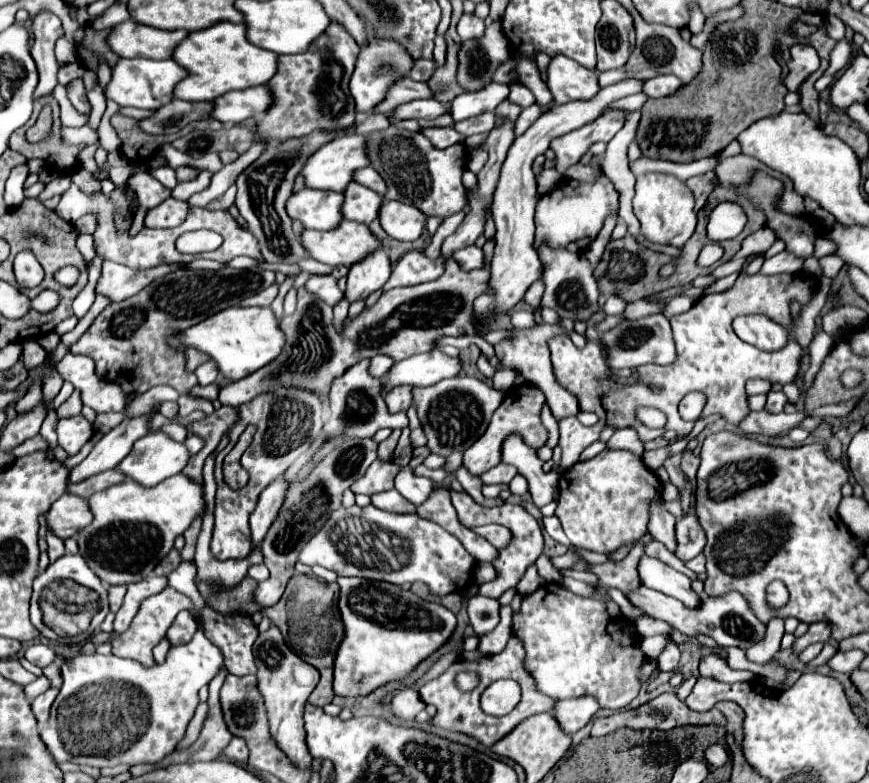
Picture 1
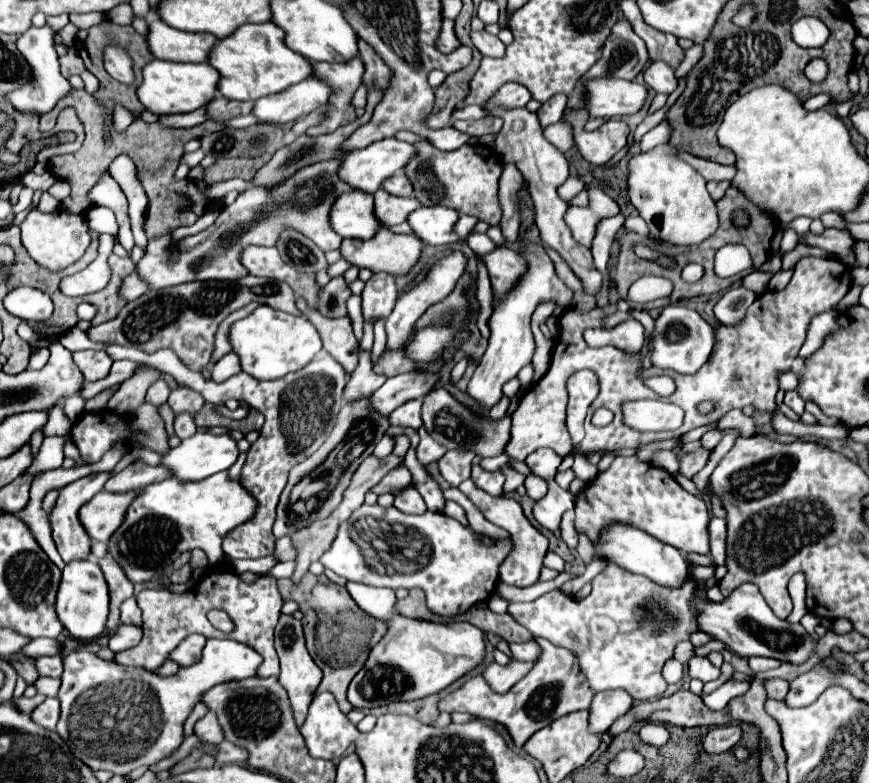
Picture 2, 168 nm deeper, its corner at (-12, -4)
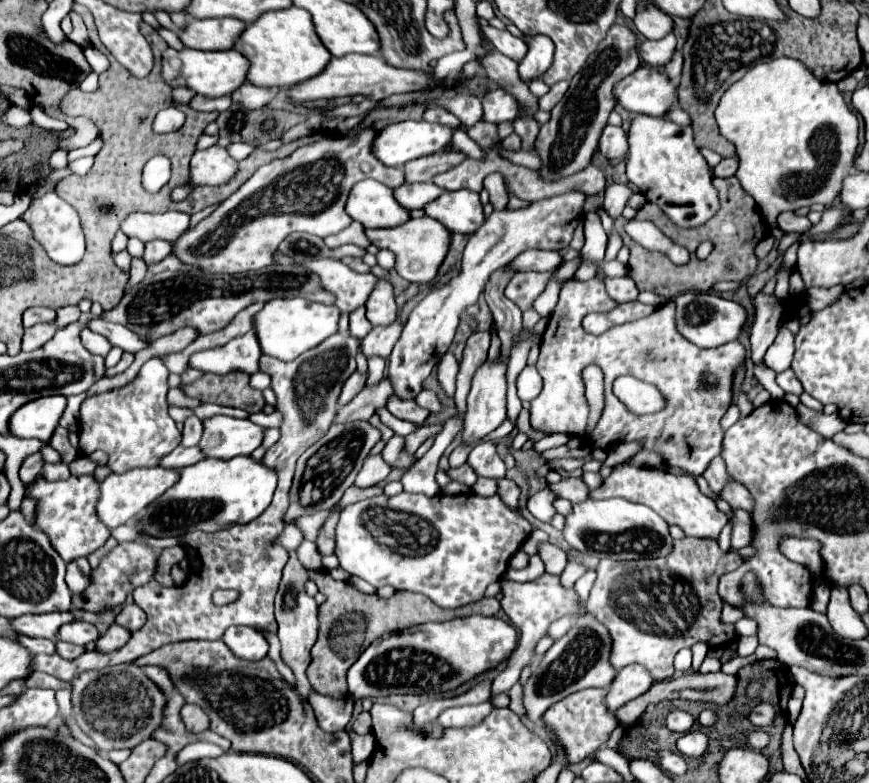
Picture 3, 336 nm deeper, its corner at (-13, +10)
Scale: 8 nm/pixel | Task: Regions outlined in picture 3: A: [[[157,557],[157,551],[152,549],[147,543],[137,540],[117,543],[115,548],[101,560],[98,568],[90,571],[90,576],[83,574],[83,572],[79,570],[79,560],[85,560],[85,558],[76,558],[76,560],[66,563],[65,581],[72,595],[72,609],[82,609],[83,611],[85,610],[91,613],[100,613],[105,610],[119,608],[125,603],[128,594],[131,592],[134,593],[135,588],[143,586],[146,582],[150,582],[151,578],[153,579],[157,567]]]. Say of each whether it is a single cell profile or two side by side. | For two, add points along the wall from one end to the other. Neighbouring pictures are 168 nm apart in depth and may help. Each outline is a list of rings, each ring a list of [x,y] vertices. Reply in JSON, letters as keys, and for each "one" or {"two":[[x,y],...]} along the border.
{"A":{"two":[[90,576],[91,584],[87,589],[79,596],[72,597]]}}

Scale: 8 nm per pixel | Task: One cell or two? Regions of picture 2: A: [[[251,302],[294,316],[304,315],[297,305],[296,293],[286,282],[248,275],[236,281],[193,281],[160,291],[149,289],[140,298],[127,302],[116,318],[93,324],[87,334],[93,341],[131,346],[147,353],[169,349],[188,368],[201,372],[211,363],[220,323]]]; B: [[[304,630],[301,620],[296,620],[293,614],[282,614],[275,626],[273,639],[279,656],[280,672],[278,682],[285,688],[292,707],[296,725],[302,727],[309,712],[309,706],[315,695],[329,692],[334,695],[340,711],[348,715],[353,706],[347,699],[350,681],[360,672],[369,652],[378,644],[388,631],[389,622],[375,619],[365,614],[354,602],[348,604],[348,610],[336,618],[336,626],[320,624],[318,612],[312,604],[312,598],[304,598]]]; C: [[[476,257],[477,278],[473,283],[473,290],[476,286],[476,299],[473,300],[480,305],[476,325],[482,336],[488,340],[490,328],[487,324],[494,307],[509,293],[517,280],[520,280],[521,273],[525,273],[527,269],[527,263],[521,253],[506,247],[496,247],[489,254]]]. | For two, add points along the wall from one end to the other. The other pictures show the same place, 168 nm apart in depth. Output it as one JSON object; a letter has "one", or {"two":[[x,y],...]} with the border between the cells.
{"A":"one","B":{"two":[[304,630],[306,649],[322,673],[316,693]]},"C":{"two":[[483,256],[481,258],[489,274],[490,287],[493,291],[492,304],[494,306]]}}

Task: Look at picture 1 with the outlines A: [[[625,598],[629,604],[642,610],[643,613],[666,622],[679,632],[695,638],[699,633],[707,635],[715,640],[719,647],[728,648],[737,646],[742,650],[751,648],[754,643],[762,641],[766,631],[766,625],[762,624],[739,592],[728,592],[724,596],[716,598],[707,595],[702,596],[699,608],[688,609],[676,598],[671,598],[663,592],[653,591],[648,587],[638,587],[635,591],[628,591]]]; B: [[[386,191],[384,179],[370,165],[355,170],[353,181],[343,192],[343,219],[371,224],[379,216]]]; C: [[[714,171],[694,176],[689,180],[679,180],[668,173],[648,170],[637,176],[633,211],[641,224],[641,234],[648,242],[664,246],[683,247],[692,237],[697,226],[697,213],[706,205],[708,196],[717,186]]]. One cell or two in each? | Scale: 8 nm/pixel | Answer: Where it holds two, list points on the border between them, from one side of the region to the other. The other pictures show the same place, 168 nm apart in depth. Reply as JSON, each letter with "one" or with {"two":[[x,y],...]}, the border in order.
{"A":"one","B":{"two":[[353,181],[355,180],[383,196]]},"C":{"two":[[685,181],[685,185],[694,198],[693,207],[696,213]]}}

